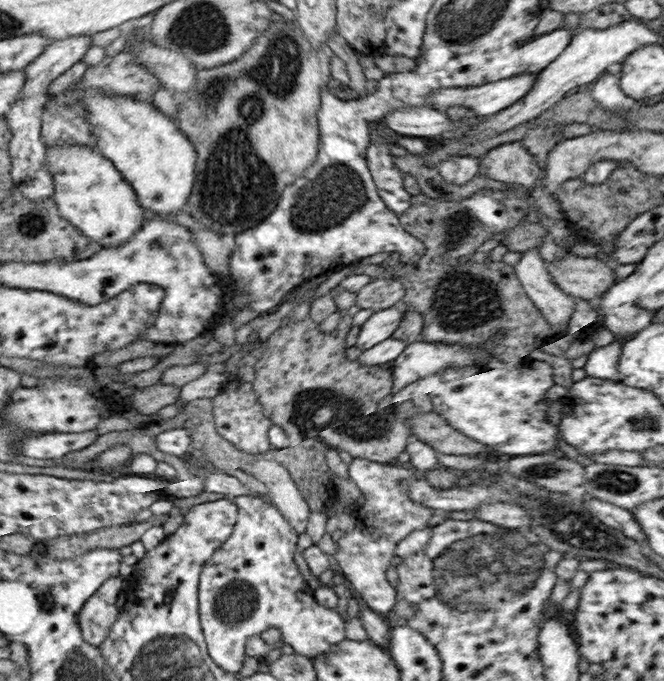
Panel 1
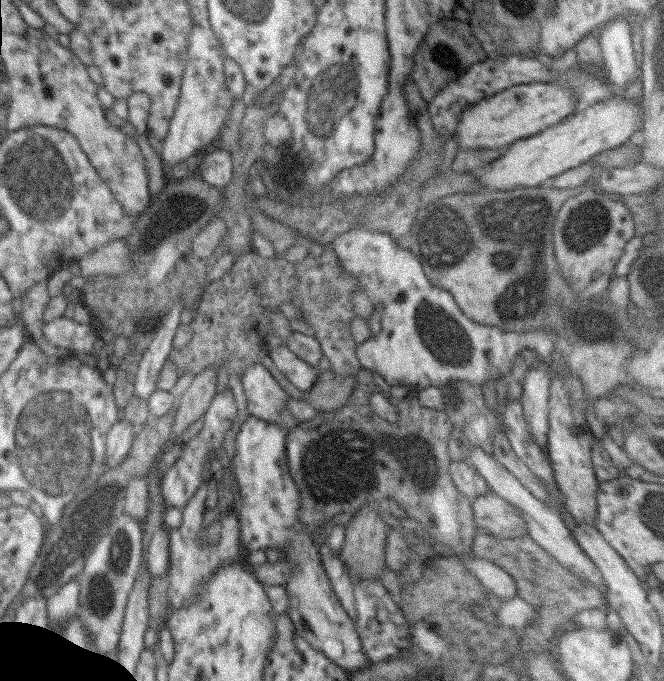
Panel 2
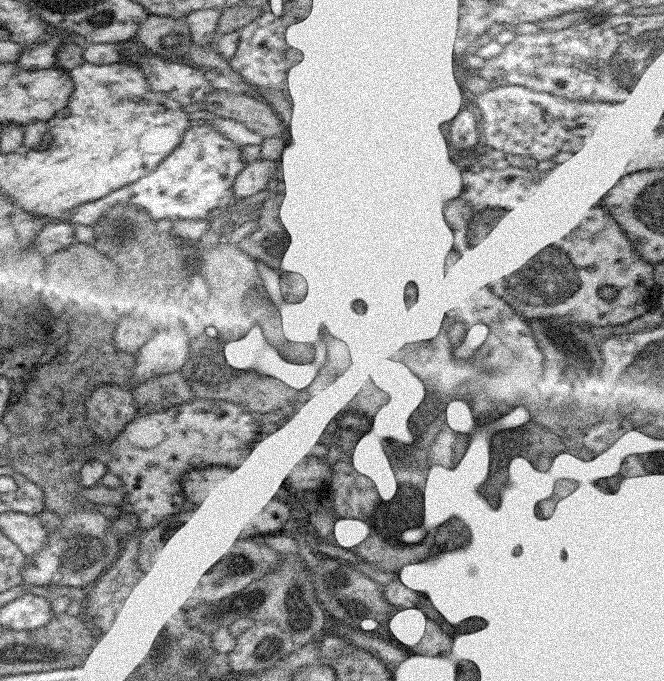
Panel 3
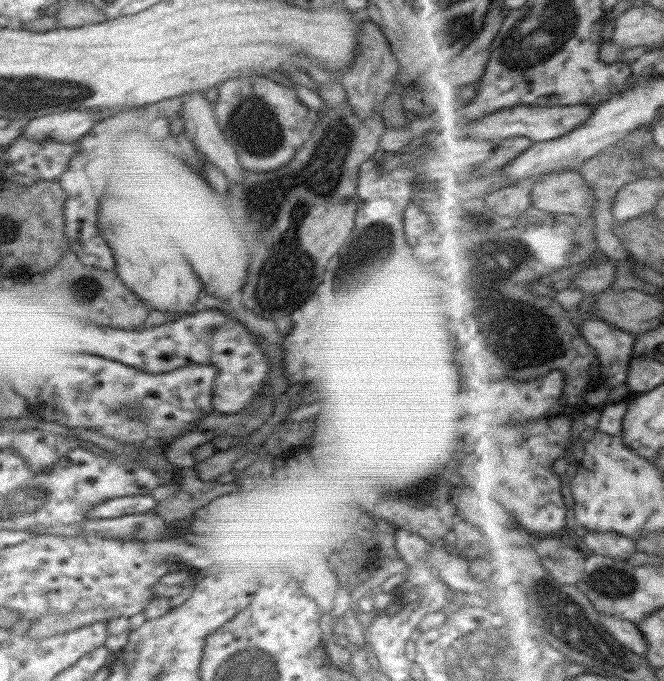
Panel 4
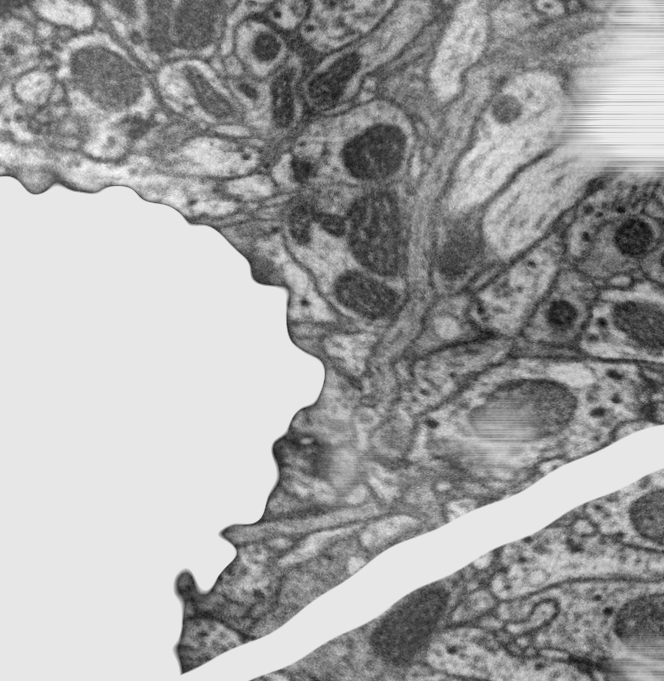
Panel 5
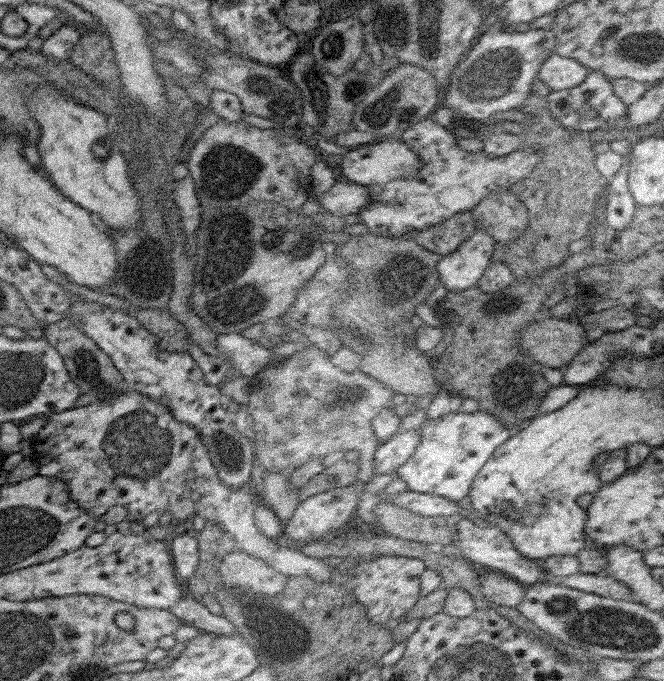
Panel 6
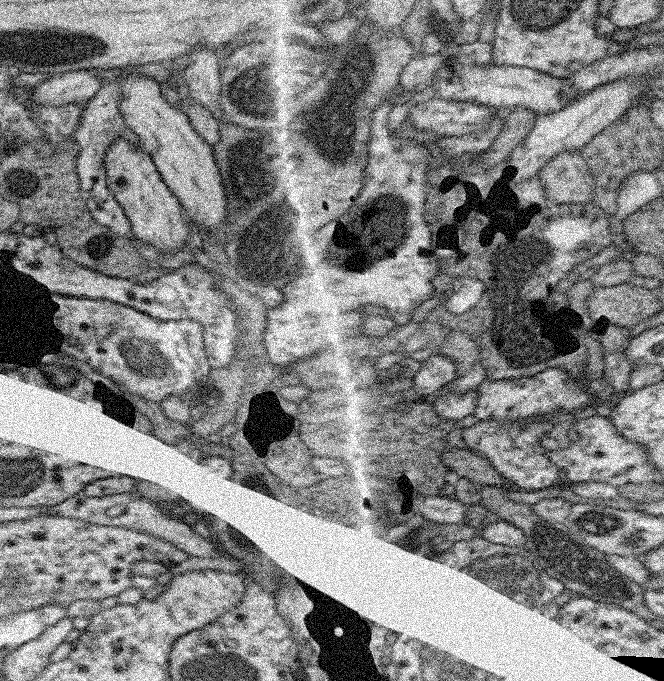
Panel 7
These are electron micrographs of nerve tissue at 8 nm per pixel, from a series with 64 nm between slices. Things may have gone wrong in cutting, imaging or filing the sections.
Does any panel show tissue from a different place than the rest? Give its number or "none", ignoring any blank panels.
none

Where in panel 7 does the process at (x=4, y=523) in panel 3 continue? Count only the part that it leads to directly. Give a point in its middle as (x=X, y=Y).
(x=630, y=8)

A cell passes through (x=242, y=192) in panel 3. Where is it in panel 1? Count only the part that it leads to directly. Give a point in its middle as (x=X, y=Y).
(x=379, y=326)

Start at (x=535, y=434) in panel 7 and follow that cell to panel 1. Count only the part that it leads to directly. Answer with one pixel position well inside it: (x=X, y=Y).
(x=493, y=398)

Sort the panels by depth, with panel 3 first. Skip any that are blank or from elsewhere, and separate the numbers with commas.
3, 6, 5, 2, 7, 4, 1

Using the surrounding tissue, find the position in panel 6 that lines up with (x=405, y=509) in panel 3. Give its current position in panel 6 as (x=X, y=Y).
(x=223, y=180)

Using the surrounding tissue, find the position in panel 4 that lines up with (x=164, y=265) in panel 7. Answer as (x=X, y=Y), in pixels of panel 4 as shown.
(x=162, y=315)

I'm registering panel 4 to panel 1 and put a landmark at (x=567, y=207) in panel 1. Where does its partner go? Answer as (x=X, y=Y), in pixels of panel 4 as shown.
(x=631, y=246)

